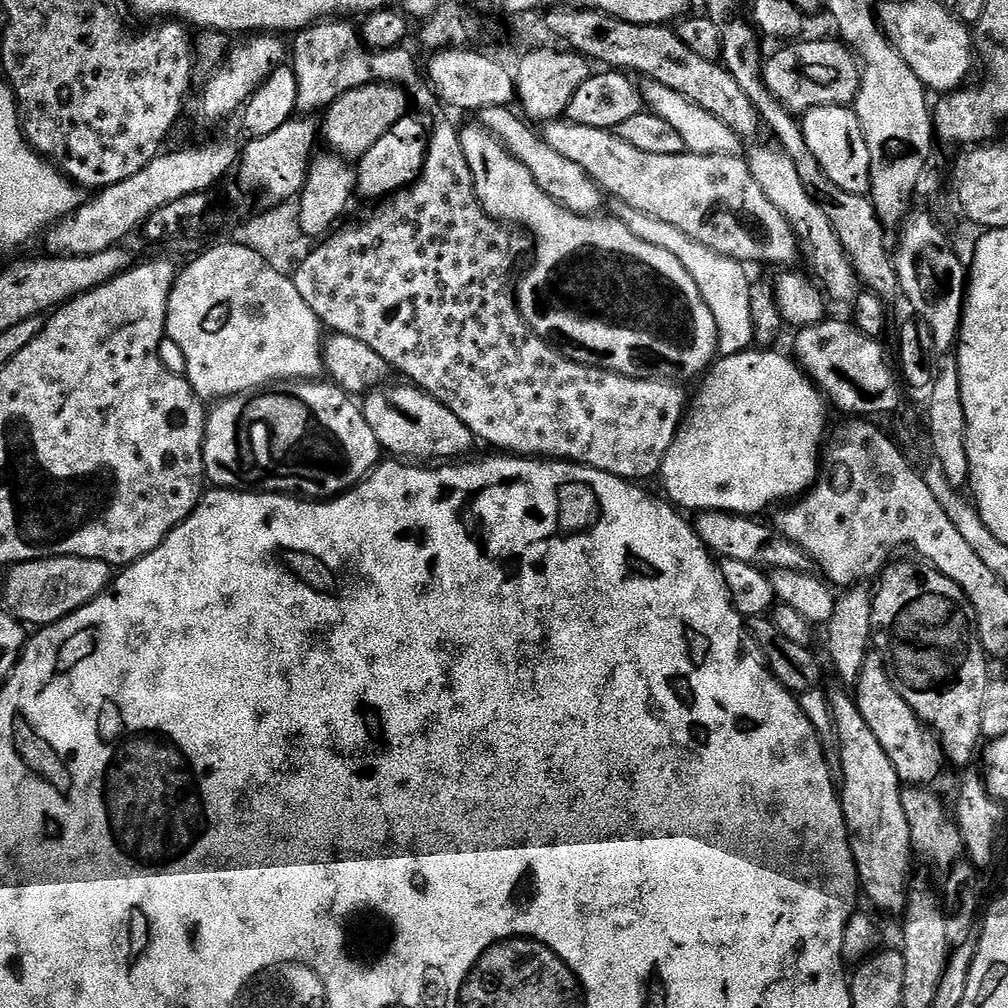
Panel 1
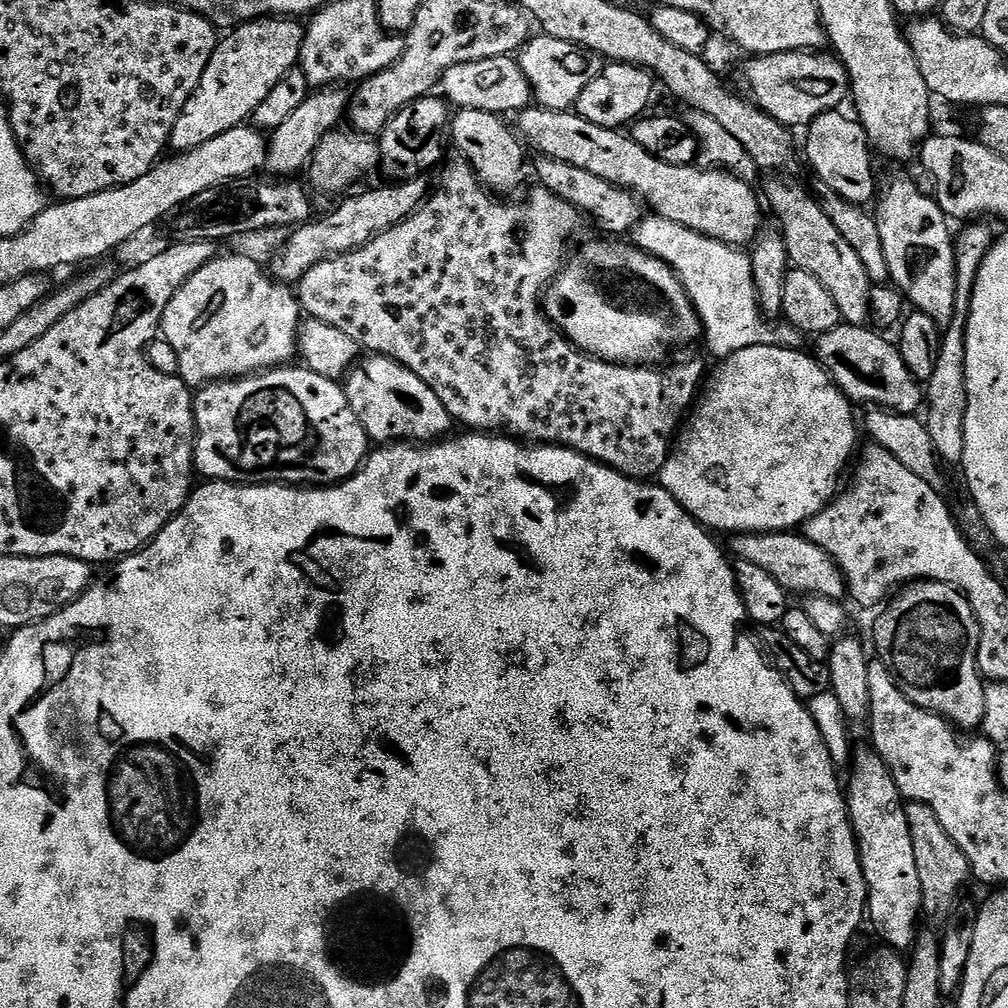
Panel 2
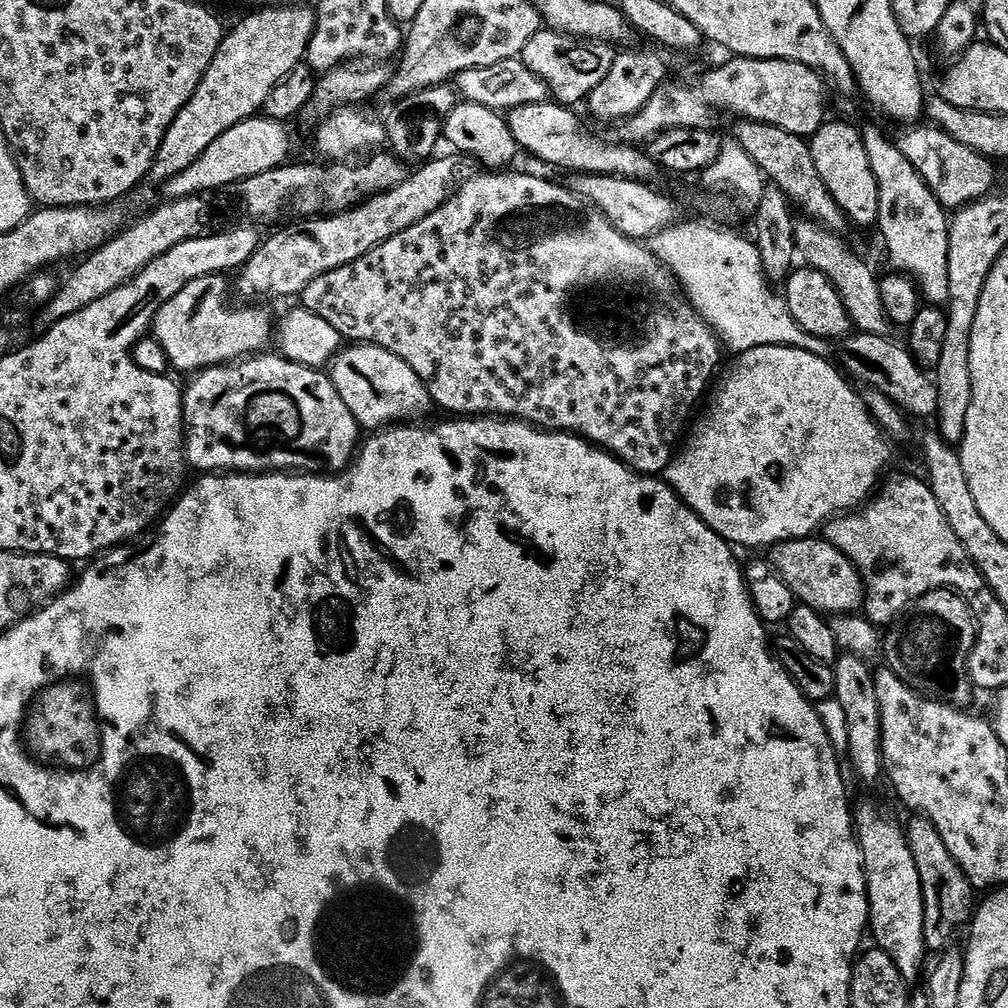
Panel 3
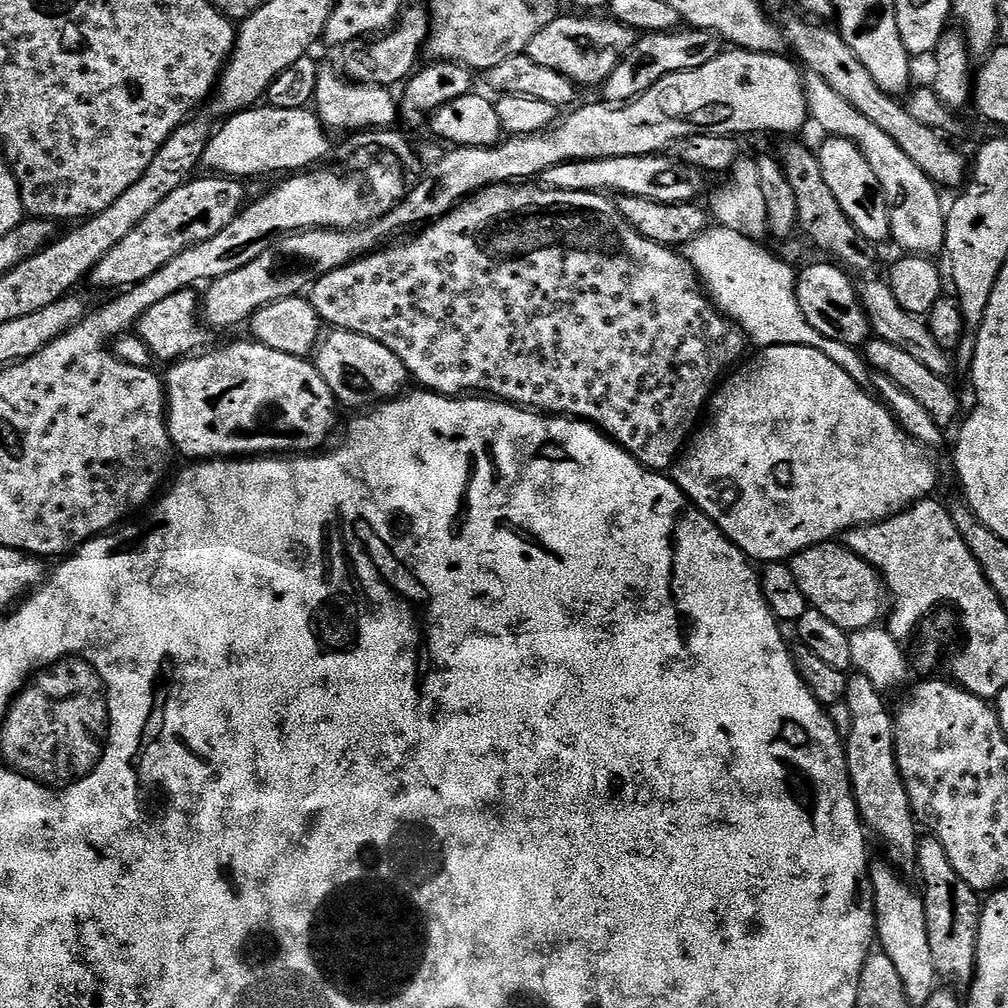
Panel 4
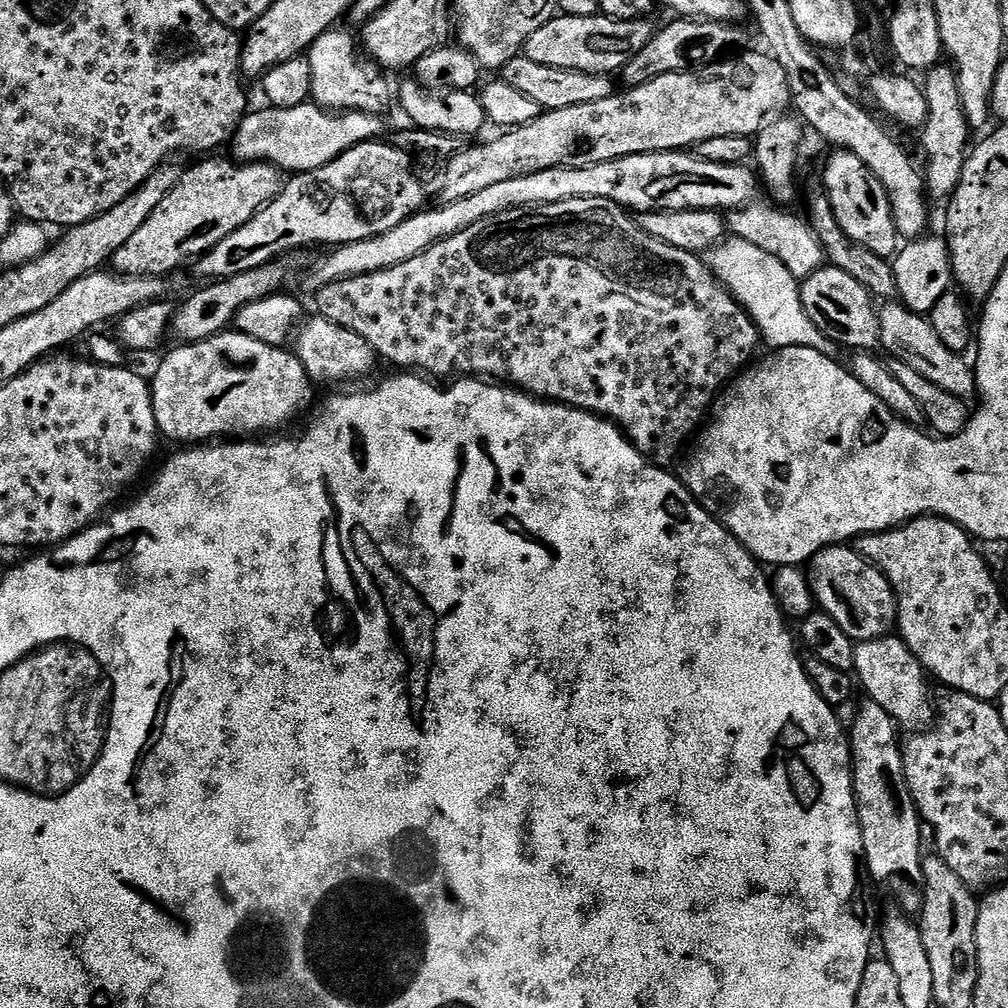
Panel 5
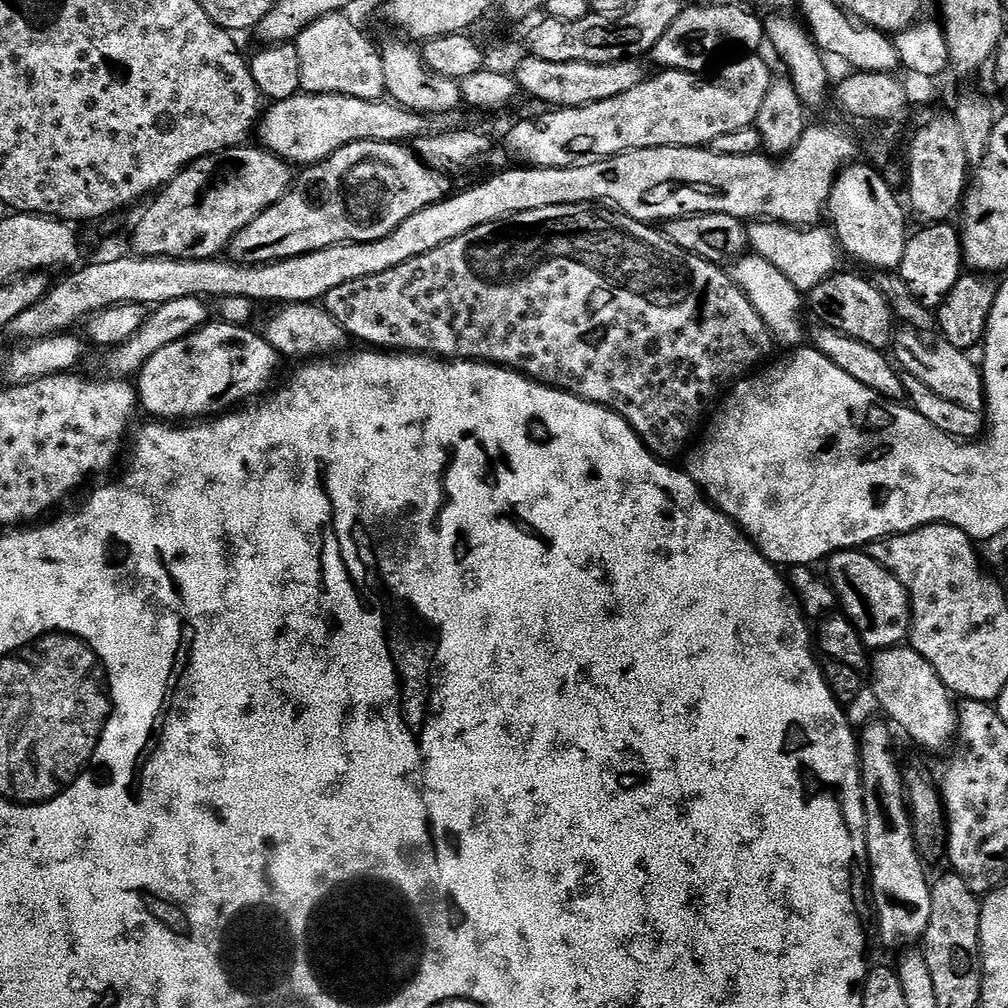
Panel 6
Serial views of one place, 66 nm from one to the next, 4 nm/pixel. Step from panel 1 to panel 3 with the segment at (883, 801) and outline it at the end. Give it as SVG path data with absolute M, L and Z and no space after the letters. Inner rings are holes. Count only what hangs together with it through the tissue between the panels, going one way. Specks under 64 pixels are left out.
M872 804L857 807L854 812L854 827L860 841L860 853L864 859L864 873L868 883L868 927L875 947L894 959L899 973L905 981L914 984L923 975L924 958L928 956L924 946L924 899L922 898L922 882L918 878L918 866L914 866L914 854L910 854L908 834L892 820L884 820L884 816Z

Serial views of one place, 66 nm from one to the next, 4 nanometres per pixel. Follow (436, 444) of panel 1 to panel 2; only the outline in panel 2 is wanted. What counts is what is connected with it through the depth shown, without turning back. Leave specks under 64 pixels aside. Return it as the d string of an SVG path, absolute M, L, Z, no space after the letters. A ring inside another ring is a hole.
M372 354L367 359L365 364L357 363L349 371L342 387L350 402L350 410L358 414L358 422L362 422L369 441L380 446L387 446L393 442L440 442L453 431L452 415L446 410L446 406L442 406L442 402L438 402L438 394L430 390L427 380L418 378L418 374L406 370L406 366L394 362L389 356Z

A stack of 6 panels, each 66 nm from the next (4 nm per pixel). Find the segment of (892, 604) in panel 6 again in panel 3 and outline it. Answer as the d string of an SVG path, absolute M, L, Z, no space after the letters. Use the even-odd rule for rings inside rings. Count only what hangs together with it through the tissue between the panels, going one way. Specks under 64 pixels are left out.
M819 535L801 540L787 540L771 549L770 559L774 570L794 590L799 603L824 613L825 617L851 616L863 609L865 602L864 577L860 571L829 540Z

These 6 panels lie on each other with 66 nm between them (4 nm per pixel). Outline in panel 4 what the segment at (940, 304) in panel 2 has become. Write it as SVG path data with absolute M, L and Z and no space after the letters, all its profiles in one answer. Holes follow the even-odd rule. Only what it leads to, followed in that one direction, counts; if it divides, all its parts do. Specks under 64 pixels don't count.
M808 72L803 77L804 97L808 103L811 123L817 124L828 136L846 138L862 150L874 178L880 183L880 197L888 215L888 234L891 243L904 248L905 253L921 258L936 258L944 251L944 217L946 204L940 201L941 189L899 148L898 142L885 134L879 126L874 126L870 118L862 118L862 113L854 110L850 102L845 102L831 86L826 86L818 74Z

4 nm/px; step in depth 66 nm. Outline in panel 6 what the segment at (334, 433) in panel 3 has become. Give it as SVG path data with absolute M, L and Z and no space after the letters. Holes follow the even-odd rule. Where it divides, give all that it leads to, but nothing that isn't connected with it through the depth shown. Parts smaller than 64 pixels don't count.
M209 322L186 338L162 346L140 367L134 384L139 407L164 422L196 422L267 393L282 357L259 331L252 330L242 324Z

